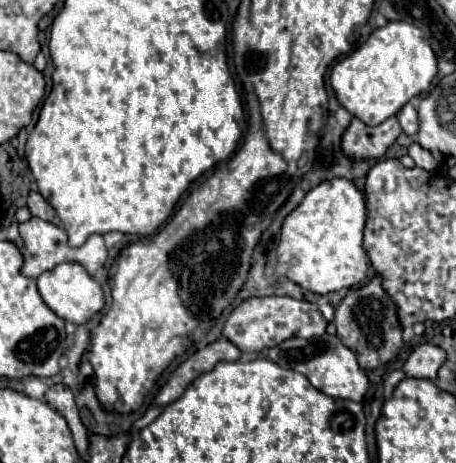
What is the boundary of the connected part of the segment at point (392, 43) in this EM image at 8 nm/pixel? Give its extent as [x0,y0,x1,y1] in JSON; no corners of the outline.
[331,21,437,125]

